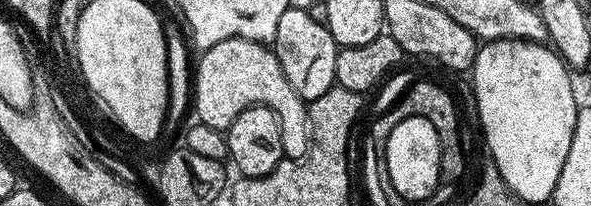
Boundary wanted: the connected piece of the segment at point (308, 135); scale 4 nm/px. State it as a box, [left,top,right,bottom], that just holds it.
[194,38,312,160]

